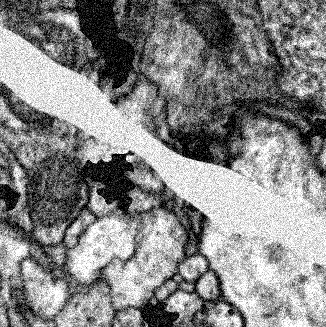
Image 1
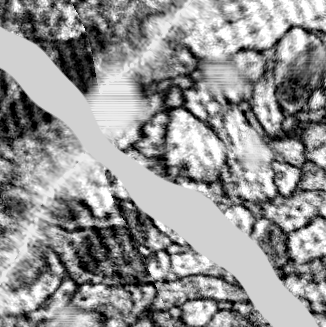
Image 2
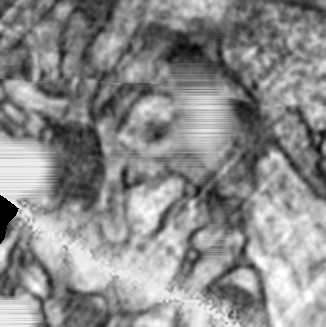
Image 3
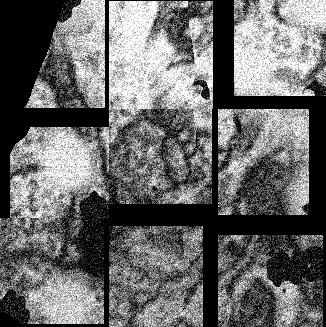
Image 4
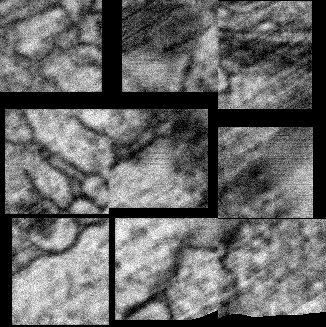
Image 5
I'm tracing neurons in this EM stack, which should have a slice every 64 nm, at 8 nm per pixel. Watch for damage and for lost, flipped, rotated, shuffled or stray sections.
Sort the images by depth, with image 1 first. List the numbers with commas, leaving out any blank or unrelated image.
1, 5, 2, 3, 4

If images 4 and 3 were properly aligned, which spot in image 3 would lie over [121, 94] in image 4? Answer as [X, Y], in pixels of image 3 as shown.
[284, 220]

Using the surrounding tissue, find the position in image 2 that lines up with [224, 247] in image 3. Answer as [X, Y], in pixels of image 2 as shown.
[247, 71]

